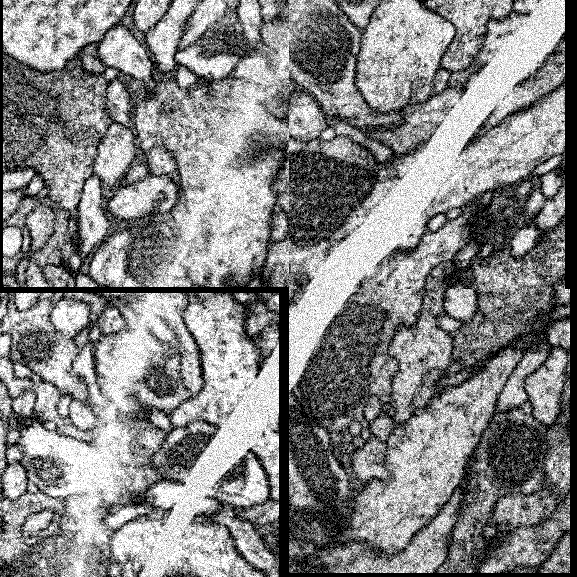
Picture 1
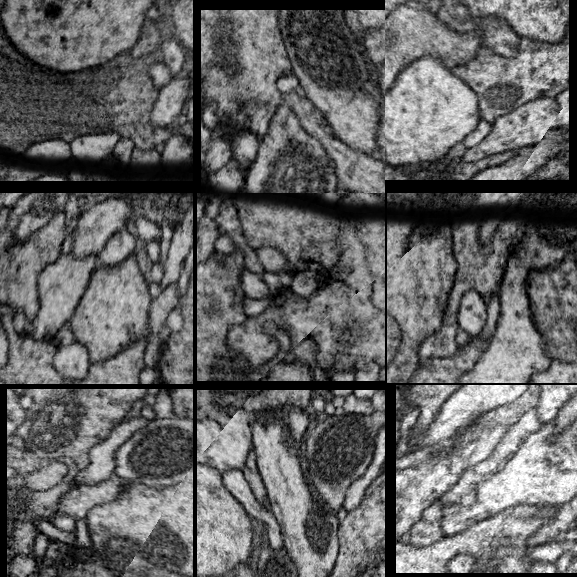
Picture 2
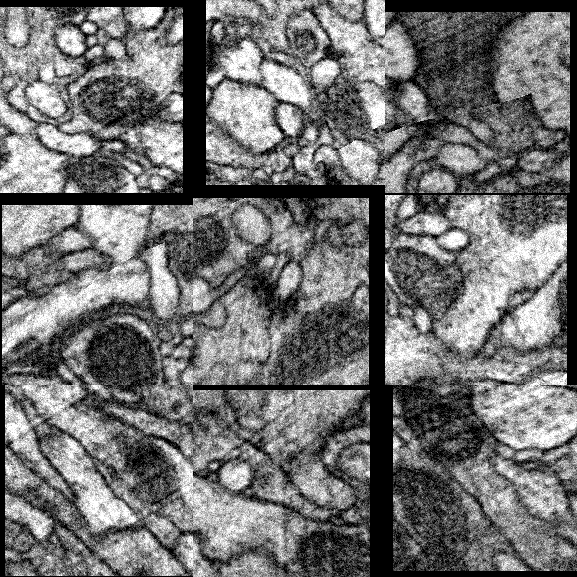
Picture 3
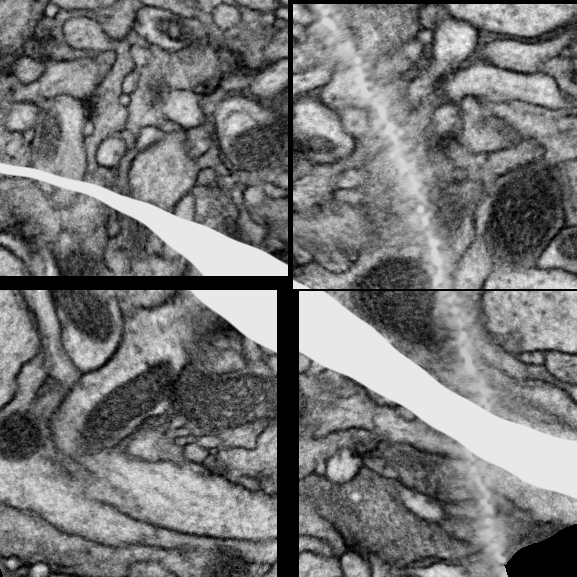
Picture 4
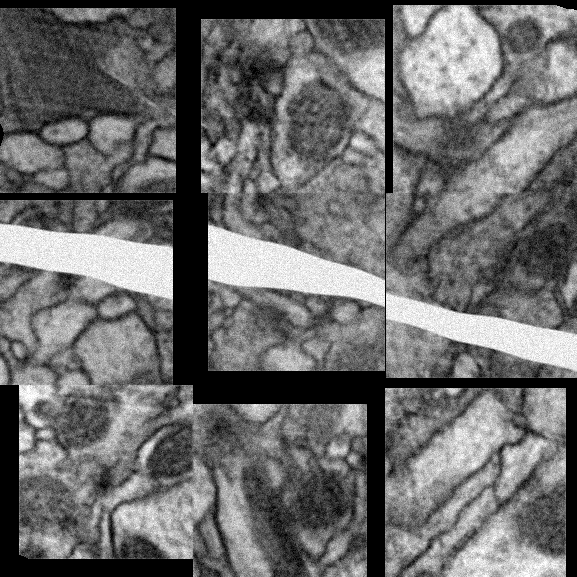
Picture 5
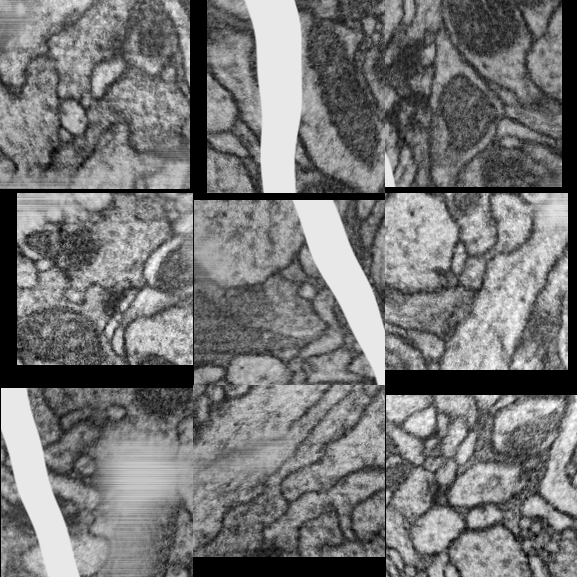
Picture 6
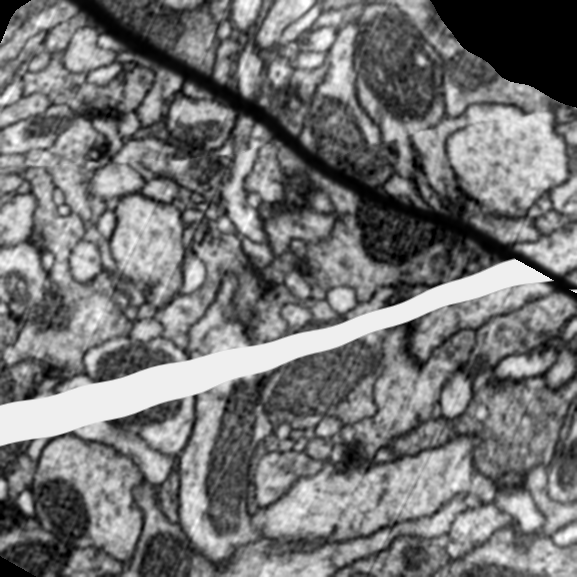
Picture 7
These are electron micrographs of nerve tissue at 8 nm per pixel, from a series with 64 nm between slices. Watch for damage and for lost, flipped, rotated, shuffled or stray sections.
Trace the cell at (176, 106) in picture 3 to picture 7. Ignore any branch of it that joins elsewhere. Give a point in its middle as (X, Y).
(86, 263)

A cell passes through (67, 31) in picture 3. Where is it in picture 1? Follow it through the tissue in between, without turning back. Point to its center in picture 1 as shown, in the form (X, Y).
(14, 479)

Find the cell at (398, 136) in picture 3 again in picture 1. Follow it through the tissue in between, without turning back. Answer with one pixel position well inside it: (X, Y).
(153, 195)

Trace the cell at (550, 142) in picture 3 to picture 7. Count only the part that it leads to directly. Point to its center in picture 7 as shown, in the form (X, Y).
(220, 9)

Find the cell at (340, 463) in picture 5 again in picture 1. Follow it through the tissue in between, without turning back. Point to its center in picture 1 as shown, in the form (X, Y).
(383, 428)

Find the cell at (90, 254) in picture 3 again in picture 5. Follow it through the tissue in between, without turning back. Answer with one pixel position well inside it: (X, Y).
(209, 533)

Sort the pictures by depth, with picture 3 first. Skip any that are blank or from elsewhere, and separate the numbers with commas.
3, 2, 5, 6, 7, 4, 1

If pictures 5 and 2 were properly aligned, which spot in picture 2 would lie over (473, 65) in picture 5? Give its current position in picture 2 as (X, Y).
(447, 118)

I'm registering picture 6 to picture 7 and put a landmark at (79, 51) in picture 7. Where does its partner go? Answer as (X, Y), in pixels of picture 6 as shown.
(391, 404)

